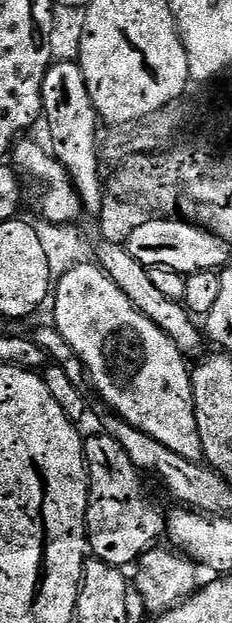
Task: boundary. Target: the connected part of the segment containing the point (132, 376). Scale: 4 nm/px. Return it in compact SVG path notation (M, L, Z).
M86 263L68 271L58 280L55 292L51 297L53 305L52 324L61 332L63 339L83 359L88 380L93 381L97 393L110 405L112 412L131 423L137 429L151 435L163 447L175 451L175 455L183 455L183 459L200 462L204 458L203 443L199 439L199 427L193 410L193 378L187 358L115 287L108 273L97 263Z

